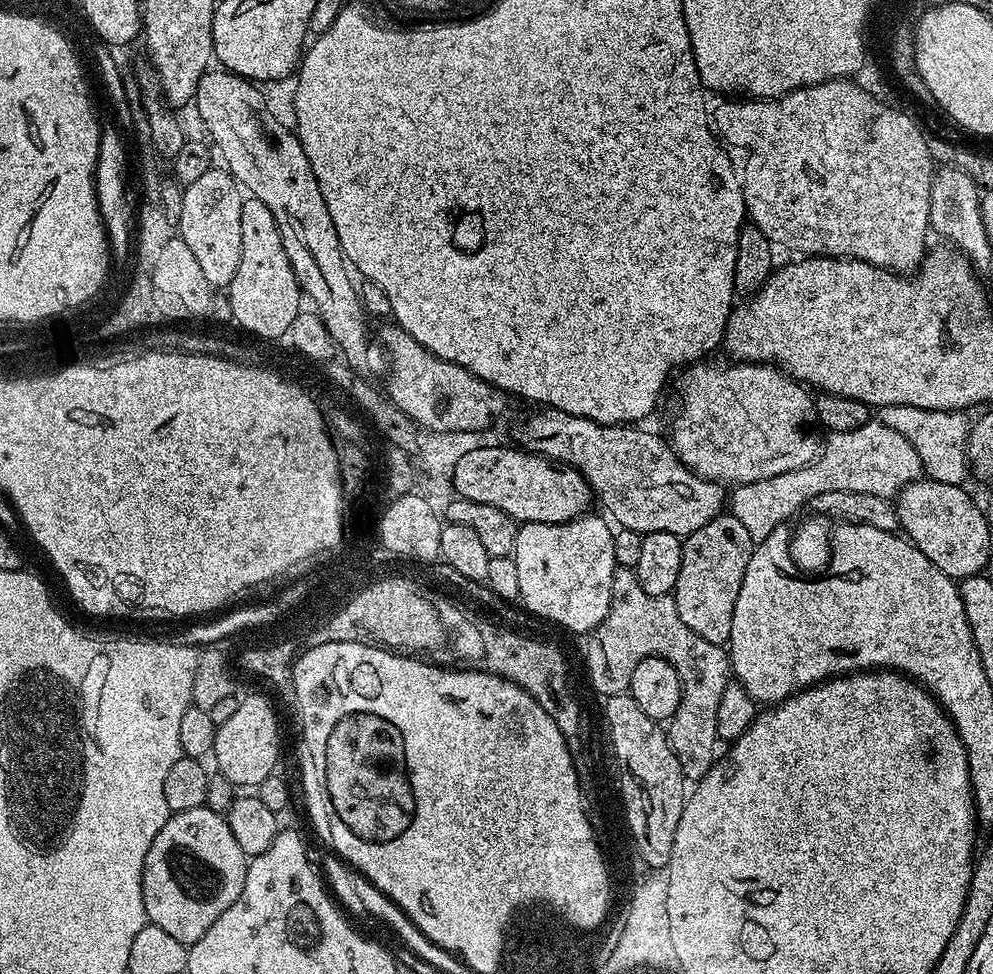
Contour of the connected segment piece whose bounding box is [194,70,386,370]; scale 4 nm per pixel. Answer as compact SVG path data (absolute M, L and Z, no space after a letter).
M210 70L200 79L194 105L205 130L212 135L215 151L220 151L224 159L223 167L251 199L262 202L274 214L300 291L312 299L311 307L326 322L326 330L330 330L343 359L356 370L383 365L385 353L379 343L373 340L372 344L368 337L369 321L360 306L357 285L348 277L350 268L340 248L334 222L330 222L326 198L318 190L318 178L314 178L310 158L306 158L300 139L268 109L253 81L227 70L219 71Z

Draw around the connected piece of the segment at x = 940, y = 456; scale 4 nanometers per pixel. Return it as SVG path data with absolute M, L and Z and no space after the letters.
M886 406L879 409L878 419L881 424L890 426L890 430L902 434L910 446L914 446L914 454L918 454L923 475L929 480L937 480L943 484L963 485L964 479L969 479L968 467L968 430L970 420L967 420L963 411L943 412L942 410L922 410L918 406Z

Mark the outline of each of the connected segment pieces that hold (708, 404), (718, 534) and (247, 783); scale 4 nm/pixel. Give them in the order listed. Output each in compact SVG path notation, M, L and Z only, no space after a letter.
M714 361L706 363L698 362L687 371L689 374L684 384L684 394L680 402L680 408L672 422L670 443L675 449L677 456L680 457L680 460L683 461L692 472L697 473L705 480L712 480L724 486L735 486L737 484L758 482L766 478L774 478L778 474L786 474L790 470L798 470L802 466L811 464L812 461L816 459L818 455L818 440L816 444L816 432L818 433L816 409L814 407L813 397L805 385L793 380L791 376L784 375L779 368L770 364L749 364L747 362L718 364L712 362Z
M730 514L715 516L702 530L694 530L682 540L682 570L678 570L676 605L682 622L706 638L706 642L727 645L730 626L734 623L734 602L738 602L738 590L742 590L742 578L746 578L746 566L752 557L754 542Z
M244 696L238 710L226 722L216 729L212 756L216 760L218 772L229 779L230 783L244 790L255 789L261 782L277 771L276 763L280 760L280 724L276 721L276 712L272 704L264 696Z

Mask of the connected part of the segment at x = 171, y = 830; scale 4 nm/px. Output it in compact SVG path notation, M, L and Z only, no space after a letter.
M208 807L171 813L166 826L158 830L158 838L150 842L142 870L142 902L148 915L147 923L158 926L158 930L166 930L166 934L178 938L185 946L198 942L198 938L238 902L238 894L242 894L242 886L246 886L248 862L249 857L245 856L242 846L238 846L234 830L230 830L221 813Z

